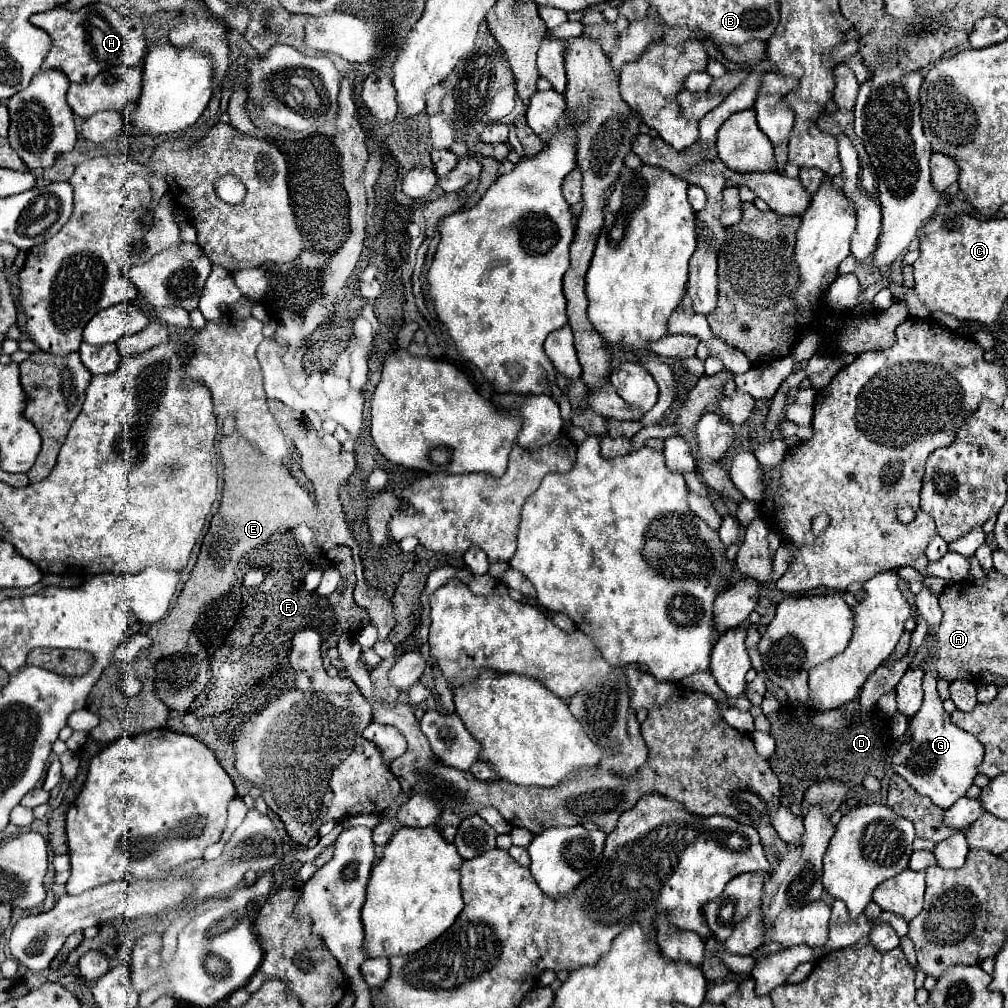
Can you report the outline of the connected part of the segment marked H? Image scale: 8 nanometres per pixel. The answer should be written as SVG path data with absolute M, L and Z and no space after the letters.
M102 3L84 5L78 11L60 7L48 13L38 13L30 17L30 23L52 37L52 49L46 55L42 69L60 69L72 83L92 81L100 71L114 65L138 65L146 49L142 17L122 15Z

